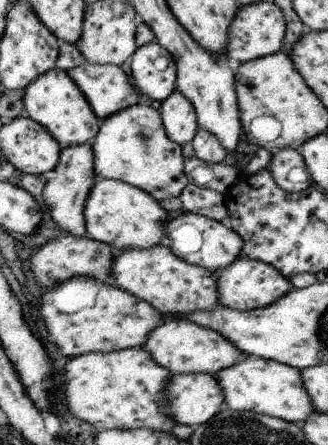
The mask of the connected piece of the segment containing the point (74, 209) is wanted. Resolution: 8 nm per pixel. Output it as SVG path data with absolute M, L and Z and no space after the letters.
M92 142L82 143L82 145L72 145L61 149L59 153L58 165L53 169L56 173L54 179L46 183L43 189L45 204L50 208L50 213L54 223L74 237L86 237L84 206L86 199L94 187L94 153Z

